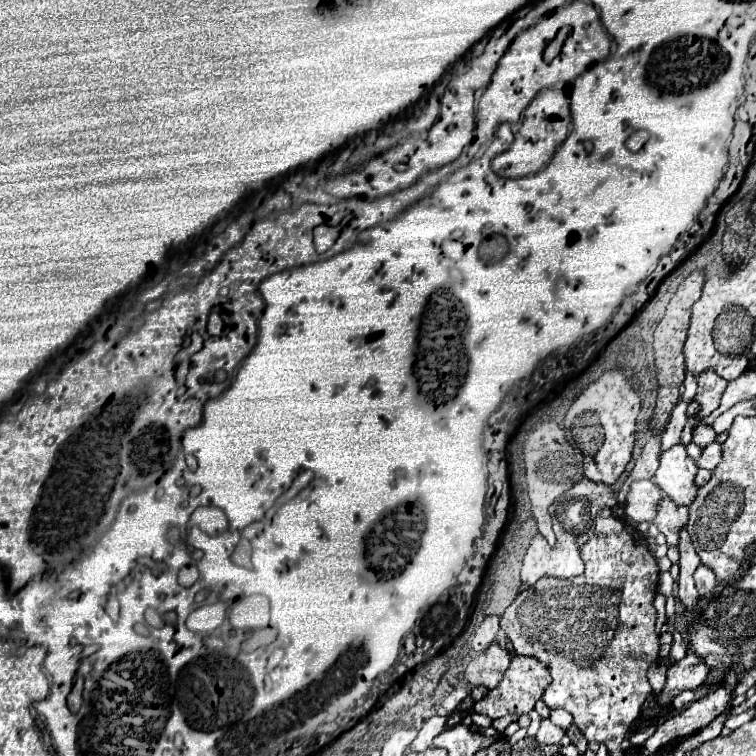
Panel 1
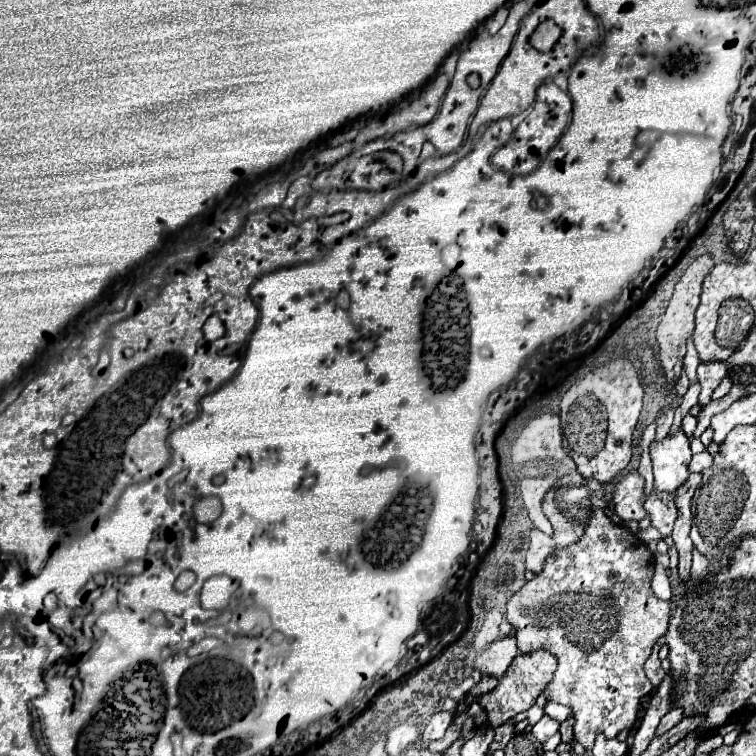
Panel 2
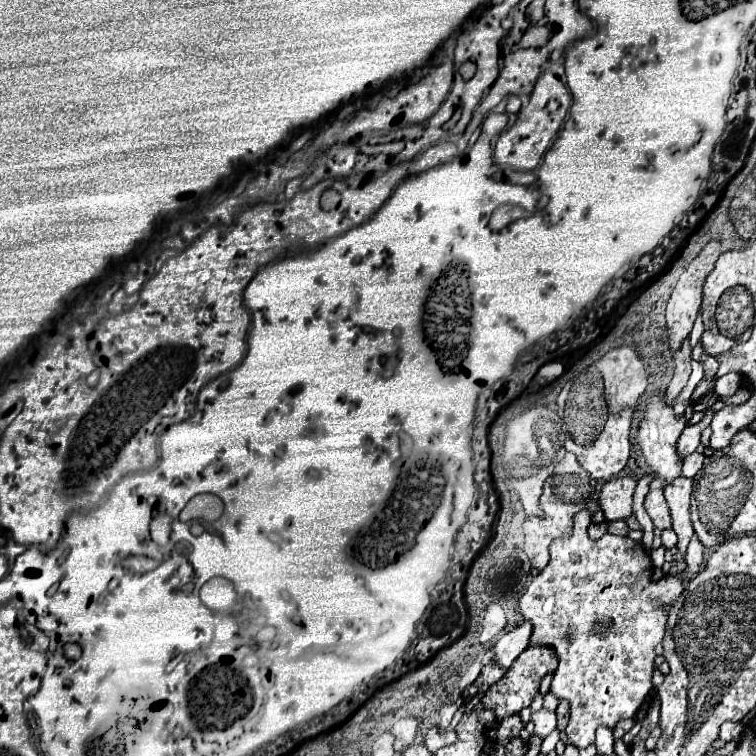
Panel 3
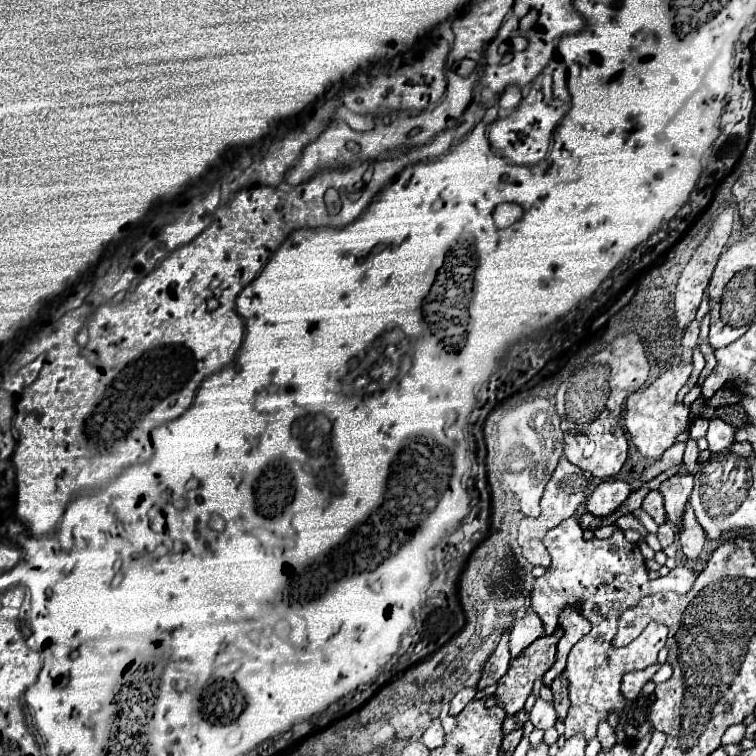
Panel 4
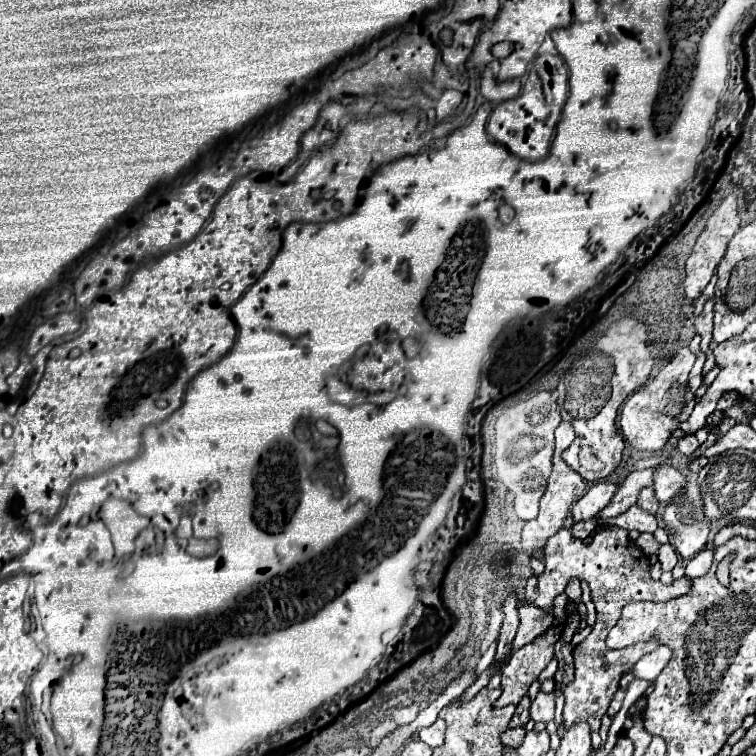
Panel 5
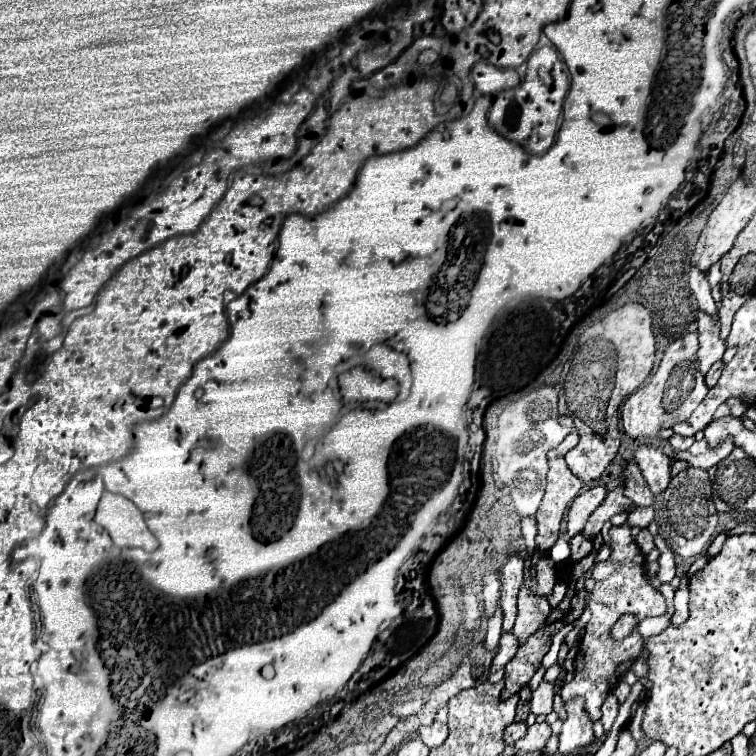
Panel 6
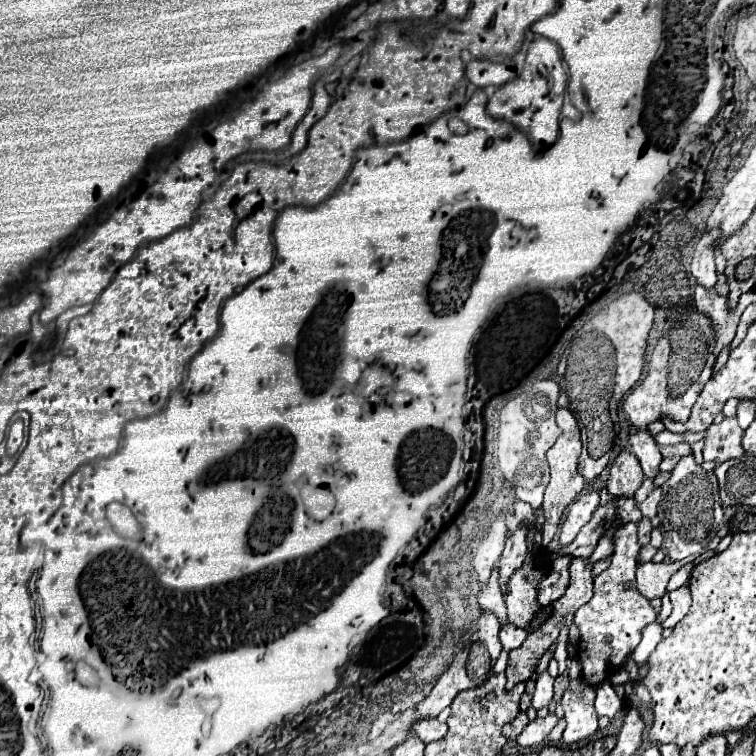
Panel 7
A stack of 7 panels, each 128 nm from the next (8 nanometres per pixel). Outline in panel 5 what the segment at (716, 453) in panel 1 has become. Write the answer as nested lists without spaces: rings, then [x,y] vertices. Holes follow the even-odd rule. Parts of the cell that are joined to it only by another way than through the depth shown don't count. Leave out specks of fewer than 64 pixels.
[[[684,436],[684,438],[680,438],[678,440],[678,452],[682,452],[684,456],[692,456],[694,452],[696,452],[696,448],[698,448],[700,444],[698,444],[698,440],[696,440],[696,436]]]

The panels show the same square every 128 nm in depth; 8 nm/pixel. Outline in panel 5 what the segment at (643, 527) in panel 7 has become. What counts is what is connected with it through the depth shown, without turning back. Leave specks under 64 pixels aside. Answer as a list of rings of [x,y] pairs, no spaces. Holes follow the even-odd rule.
[[[640,534],[640,536],[638,536],[638,540],[636,540],[636,544],[644,550],[644,554],[646,554],[646,556],[656,554],[656,552],[658,552],[658,546],[660,546],[652,534]]]

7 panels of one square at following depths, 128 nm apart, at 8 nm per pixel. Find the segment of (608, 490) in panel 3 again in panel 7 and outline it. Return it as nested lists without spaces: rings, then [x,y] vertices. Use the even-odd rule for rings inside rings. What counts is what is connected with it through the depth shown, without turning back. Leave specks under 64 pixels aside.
[[[590,492],[590,494],[578,496],[578,500],[574,500],[574,504],[570,506],[570,512],[562,524],[562,530],[560,530],[562,546],[570,544],[576,538],[576,534],[582,530],[582,526],[590,522],[592,512],[596,508],[598,508],[598,492]]]

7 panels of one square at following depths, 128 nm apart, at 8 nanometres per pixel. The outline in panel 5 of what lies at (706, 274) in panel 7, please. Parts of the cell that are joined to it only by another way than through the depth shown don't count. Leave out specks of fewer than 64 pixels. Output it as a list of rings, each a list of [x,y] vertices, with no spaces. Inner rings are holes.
[[[708,300],[704,304],[704,310],[700,312],[700,316],[696,318],[696,332],[702,336],[702,350],[706,352],[706,366],[704,366],[704,374],[714,366],[714,356],[710,350],[710,342],[712,342],[712,318],[714,318],[714,300]]]

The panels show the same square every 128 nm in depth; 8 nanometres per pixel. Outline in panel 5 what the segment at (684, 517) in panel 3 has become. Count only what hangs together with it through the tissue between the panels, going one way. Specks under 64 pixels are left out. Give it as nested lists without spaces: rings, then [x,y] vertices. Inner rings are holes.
[[[662,462],[654,470],[654,490],[656,490],[656,498],[660,500],[660,504],[672,502],[674,494],[680,492],[682,486],[684,486],[684,476],[672,464]]]

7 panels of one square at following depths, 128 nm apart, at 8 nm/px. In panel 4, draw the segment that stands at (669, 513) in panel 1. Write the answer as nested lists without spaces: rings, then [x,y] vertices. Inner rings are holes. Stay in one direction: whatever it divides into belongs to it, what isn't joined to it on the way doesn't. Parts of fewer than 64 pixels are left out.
[[[650,490],[648,496],[642,502],[642,510],[646,510],[656,524],[664,524],[666,520],[666,510],[664,510],[664,500],[658,490]]]

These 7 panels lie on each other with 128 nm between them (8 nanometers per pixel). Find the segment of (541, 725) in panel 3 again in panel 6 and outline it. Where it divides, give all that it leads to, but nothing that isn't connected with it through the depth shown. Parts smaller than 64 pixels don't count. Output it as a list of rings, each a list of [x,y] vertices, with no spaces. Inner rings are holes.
[[[542,680],[540,686],[532,692],[530,700],[530,710],[538,714],[550,714],[552,712],[552,698],[554,698],[554,684]]]

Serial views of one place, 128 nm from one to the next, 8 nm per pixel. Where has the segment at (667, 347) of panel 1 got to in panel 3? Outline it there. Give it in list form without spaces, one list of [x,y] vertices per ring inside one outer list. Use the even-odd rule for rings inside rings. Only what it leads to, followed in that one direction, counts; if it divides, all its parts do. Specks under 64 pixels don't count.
[[[714,238],[690,262],[690,266],[682,272],[676,288],[672,290],[672,296],[670,296],[668,306],[666,306],[666,322],[668,322],[668,334],[670,334],[670,346],[672,346],[672,350],[678,350],[682,346],[682,342],[688,338],[690,330],[692,330],[692,324],[696,320],[696,314],[698,314],[700,302],[702,302],[702,286],[704,286],[704,280],[712,272],[718,256],[720,256],[720,240]]]

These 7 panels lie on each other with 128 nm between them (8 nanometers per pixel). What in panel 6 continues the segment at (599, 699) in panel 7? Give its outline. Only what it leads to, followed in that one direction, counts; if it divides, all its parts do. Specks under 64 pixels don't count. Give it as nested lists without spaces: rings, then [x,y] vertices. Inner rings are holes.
[[[608,692],[608,696],[606,696],[606,700],[604,700],[604,704],[602,704],[602,724],[604,724],[604,730],[606,732],[610,732],[610,728],[612,728],[612,724],[614,724],[614,718],[616,718],[616,714],[618,714],[618,700],[616,700],[616,696],[612,694],[612,692]]]

